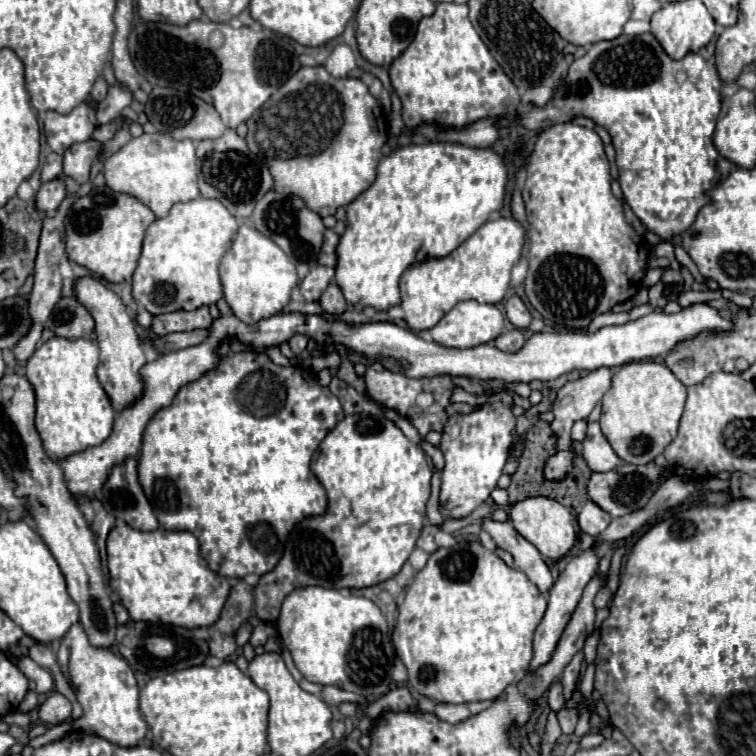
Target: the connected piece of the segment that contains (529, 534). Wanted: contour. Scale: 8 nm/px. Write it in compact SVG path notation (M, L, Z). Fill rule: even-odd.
M526 498L522 502L516 502L510 510L510 520L514 528L518 530L520 536L524 536L530 544L538 548L538 552L544 558L558 560L562 558L576 542L576 530L574 530L574 520L568 508L564 508L560 502L550 500L550 498Z

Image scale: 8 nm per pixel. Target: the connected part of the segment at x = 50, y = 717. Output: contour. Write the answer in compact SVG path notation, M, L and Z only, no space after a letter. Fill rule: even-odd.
M52 692L42 704L40 704L40 720L46 724L60 724L64 720L68 720L72 716L72 704L70 700L60 694L60 692Z

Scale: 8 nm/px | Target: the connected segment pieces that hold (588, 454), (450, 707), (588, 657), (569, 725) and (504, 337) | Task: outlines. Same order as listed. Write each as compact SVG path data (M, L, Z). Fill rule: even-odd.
M588 422L588 434L582 442L582 456L592 472L608 472L622 462L604 438L598 422Z
M438 704L434 714L450 724L456 724L456 722L462 722L466 718L470 718L470 710L466 704Z
M594 632L584 646L584 657L586 664L592 664L596 659L596 640L598 640L598 632Z
M572 702L572 712L570 712L570 710L562 710L562 712L558 714L558 722L560 722L564 734L572 734L572 732L574 732L576 720L578 720L578 710L576 710L574 702Z
M510 330L510 332L504 332L500 334L496 340L494 340L494 346L500 348L502 352L518 352L522 346L524 346L524 336L520 330Z

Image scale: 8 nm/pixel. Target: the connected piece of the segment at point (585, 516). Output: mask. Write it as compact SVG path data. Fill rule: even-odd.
M588 500L578 514L580 530L590 536L598 536L600 532L604 532L604 528L610 524L610 520L612 518L608 516L608 512L604 512L598 504L592 504L592 500Z

